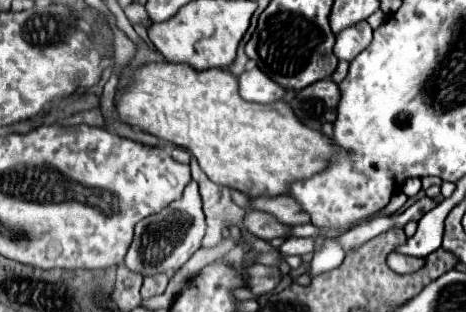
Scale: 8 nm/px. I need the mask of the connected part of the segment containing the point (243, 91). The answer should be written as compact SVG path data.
M251 69L239 75L239 95L253 103L273 103L279 101L285 91L279 89L275 81L271 81L261 69Z

